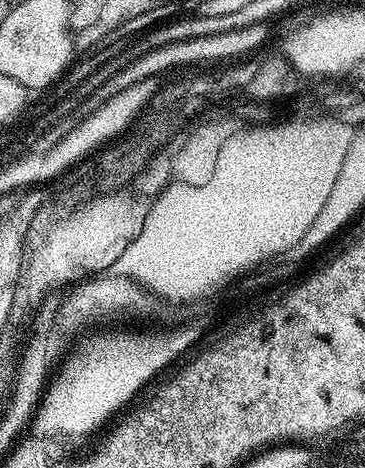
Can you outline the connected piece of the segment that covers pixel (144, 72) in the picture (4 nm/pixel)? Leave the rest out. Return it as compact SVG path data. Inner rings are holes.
M253 23L244 25L244 29L232 29L232 33L216 33L208 37L189 39L183 43L170 43L166 47L150 51L144 57L132 61L132 65L120 69L120 73L112 73L112 77L104 81L103 86L91 96L89 102L82 104L80 116L85 117L91 111L98 110L106 101L116 97L116 93L128 89L128 85L136 85L136 81L144 81L144 77L161 76L162 71L168 70L169 67L182 67L185 63L206 63L209 59L234 59L237 55L246 55L249 51L256 50L265 41L266 29L268 29L266 23Z

